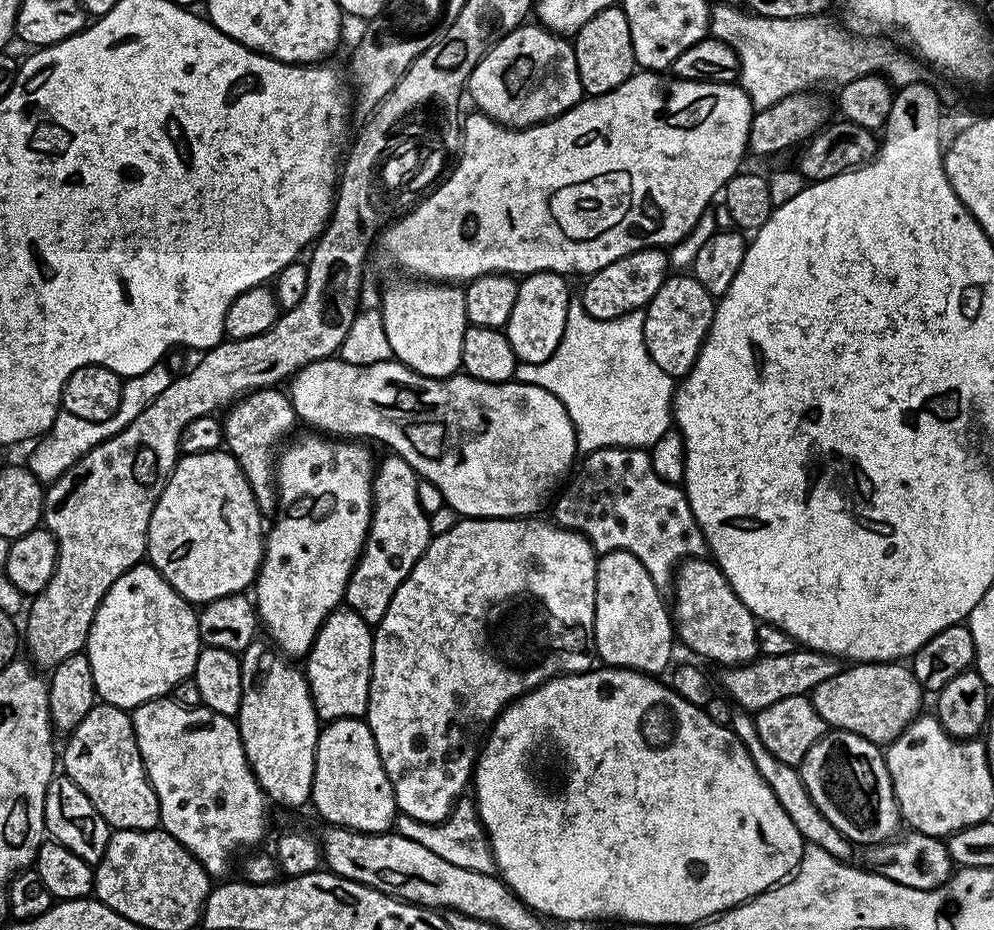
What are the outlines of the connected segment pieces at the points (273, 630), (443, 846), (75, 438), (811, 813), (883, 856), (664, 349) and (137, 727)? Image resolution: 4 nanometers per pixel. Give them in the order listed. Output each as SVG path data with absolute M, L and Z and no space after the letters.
M324 434L308 435L312 436L300 436L293 444L285 443L282 451L279 453L278 459L275 461L274 483L276 485L276 494L283 508L284 504L288 505L285 506L284 513L282 513L282 508L279 515L275 517L277 520L273 524L271 521L270 527L267 529L264 537L264 560L260 564L260 572L256 576L254 585L254 603L259 623L262 625L263 631L265 628L269 632L267 635L270 637L271 643L289 658L297 658L296 656L300 656L300 658L307 657L309 650L312 648L314 638L318 634L320 627L323 626L325 618L335 608L341 607L348 579L354 570L357 560L360 559L360 551L364 548L364 539L368 536L368 527L372 521L372 506L374 503L372 498L374 459L372 460L372 452L368 449L371 447L364 442L349 442L344 438L329 438Z
M461 798L457 800L452 806L452 813L445 820L439 820L436 824L418 822L414 818L403 814L397 815L394 828L401 836L426 846L426 850L430 850L433 854L438 854L438 858L446 858L446 862L450 862L450 866L462 866L462 870L474 870L478 874L493 874L496 872L492 847L488 841L488 835L484 832L473 799Z
M161 362L150 366L150 370L142 374L127 377L124 380L124 393L118 410L114 410L114 414L110 414L110 418L105 418L103 422L86 422L86 418L74 418L74 414L69 412L63 410L57 412L56 420L50 425L46 435L35 441L36 449L29 454L26 466L45 486L57 480L63 472L70 470L70 466L77 464L91 448L98 446L103 440L109 440L127 424L134 422L140 411L154 398L158 398L158 394L162 394L166 386L170 386L174 372L171 372L166 365L167 363Z
M743 710L733 711L730 727L732 733L746 746L754 766L758 766L758 774L762 774L762 782L766 782L766 786L770 786L774 798L778 798L778 806L782 806L782 810L786 810L786 815L790 818L790 822L794 822L794 826L798 826L798 834L802 834L804 841L814 846L822 846L822 850L826 850L826 854L830 854L834 858L845 862L851 861L854 856L852 841L847 840L828 821L826 814L822 814L822 810L818 810L814 798L810 798L810 794L802 782L799 767L786 762L778 762L778 758L774 758L774 754L770 754L770 750L766 750L766 745L762 743L762 738L758 738L758 730L756 729L753 713Z
M915 830L905 831L880 844L861 847L858 852L858 860L867 871L878 874L882 878L890 878L890 882L910 886L914 890L940 888L954 871L954 861L948 854L947 843L939 836L927 836Z
M672 274L665 279L658 294L654 294L648 307L643 309L643 313L646 350L650 358L654 358L658 370L666 370L666 374L673 378L687 376L712 325L716 313L714 297L695 276Z
M172 698L146 702L131 709L130 715L140 757L148 772L148 781L158 798L159 827L171 834L183 848L190 850L190 854L194 854L194 858L198 858L201 866L208 871L209 877L223 877L232 855L239 848L255 849L255 844L263 838L264 827L268 824L269 805L248 764L239 723L233 717L223 716L203 706L183 708Z

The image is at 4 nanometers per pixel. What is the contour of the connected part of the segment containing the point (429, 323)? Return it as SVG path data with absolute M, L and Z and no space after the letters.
M452 282L392 284L378 303L393 357L423 376L444 379L461 371L462 338L469 328L463 291Z

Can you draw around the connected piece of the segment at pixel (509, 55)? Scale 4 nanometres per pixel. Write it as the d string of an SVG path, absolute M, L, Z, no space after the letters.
M525 22L513 32L508 32L493 43L492 47L474 66L470 81L470 96L479 111L485 112L489 118L504 124L508 128L528 128L532 124L541 124L562 115L574 105L580 103L585 95L582 82L578 78L578 62L576 49L565 37L549 32L536 22Z

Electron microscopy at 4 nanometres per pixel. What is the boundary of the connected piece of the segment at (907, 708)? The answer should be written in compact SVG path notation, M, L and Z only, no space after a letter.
M853 663L841 667L834 678L822 682L822 686L812 691L810 699L814 710L822 714L829 729L853 732L872 744L887 746L893 744L898 734L902 734L902 730L921 715L923 708L920 707L924 704L926 693L907 663Z

